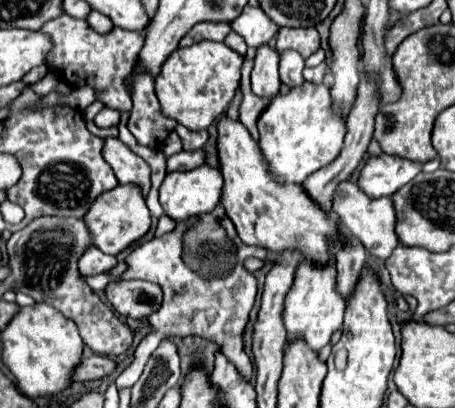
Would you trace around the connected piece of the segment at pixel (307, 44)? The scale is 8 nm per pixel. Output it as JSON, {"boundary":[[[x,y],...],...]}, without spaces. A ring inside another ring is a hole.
{"boundary":[[[281,28],[275,48],[277,52],[297,50],[303,58],[309,58],[319,50],[319,34],[315,28]]]}

